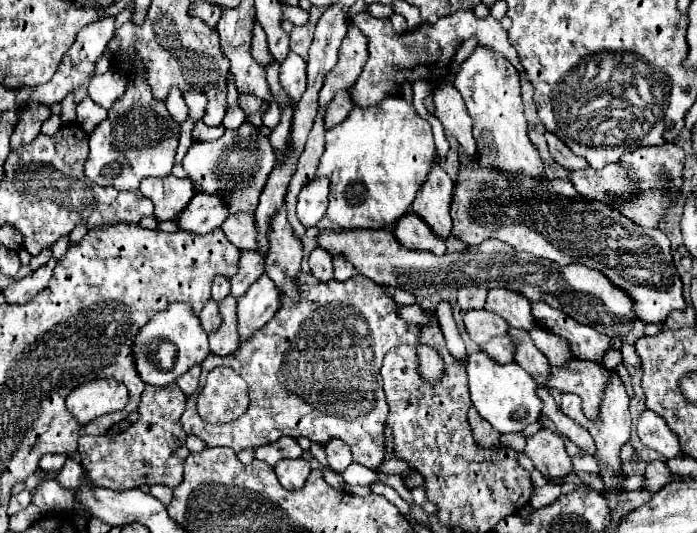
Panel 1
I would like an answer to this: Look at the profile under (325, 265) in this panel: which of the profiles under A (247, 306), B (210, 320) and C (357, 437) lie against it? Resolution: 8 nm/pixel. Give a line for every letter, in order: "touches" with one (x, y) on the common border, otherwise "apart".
A: apart
B: apart
C: touches (320, 279)

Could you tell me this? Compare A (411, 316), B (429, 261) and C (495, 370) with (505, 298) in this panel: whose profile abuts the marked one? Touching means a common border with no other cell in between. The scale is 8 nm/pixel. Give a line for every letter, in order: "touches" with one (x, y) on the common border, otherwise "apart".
A: apart
B: touches (511, 290)
C: apart

